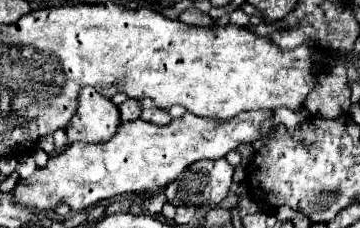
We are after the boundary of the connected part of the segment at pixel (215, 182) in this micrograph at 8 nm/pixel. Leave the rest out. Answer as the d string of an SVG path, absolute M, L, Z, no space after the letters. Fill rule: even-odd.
M225 159L199 161L199 163L193 163L191 167L187 167L187 171L183 171L183 175L179 175L179 179L175 183L169 183L165 187L165 197L175 207L181 207L181 205L215 207L227 197L231 183L233 183L233 167Z

